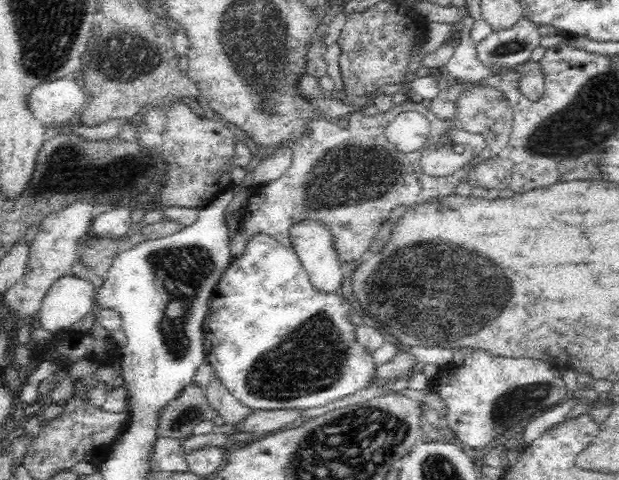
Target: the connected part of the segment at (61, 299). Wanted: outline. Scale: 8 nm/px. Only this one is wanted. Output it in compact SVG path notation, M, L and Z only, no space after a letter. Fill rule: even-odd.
M64 275L46 292L33 317L33 324L38 328L42 326L53 335L70 330L74 323L92 309L94 292L92 283L80 277Z

